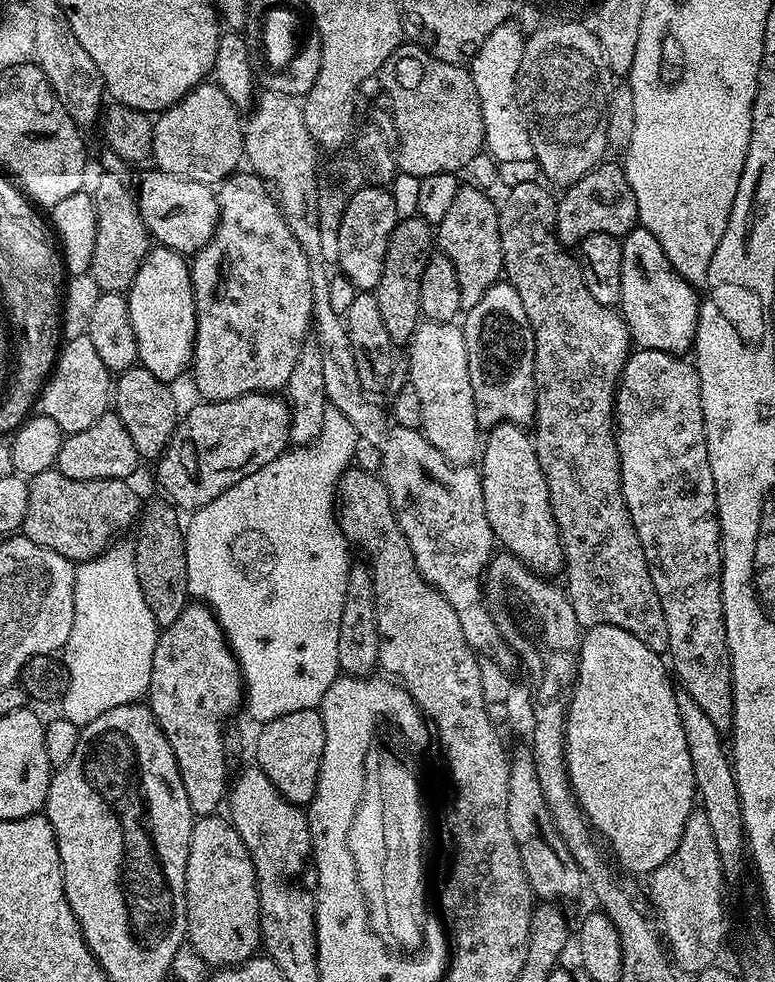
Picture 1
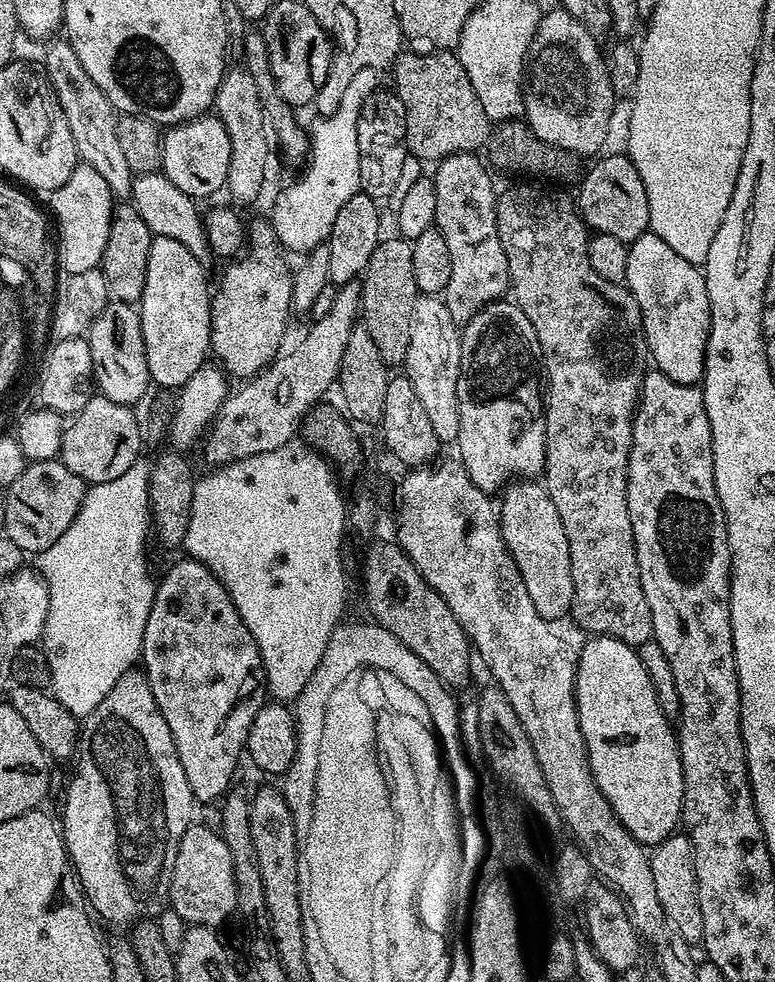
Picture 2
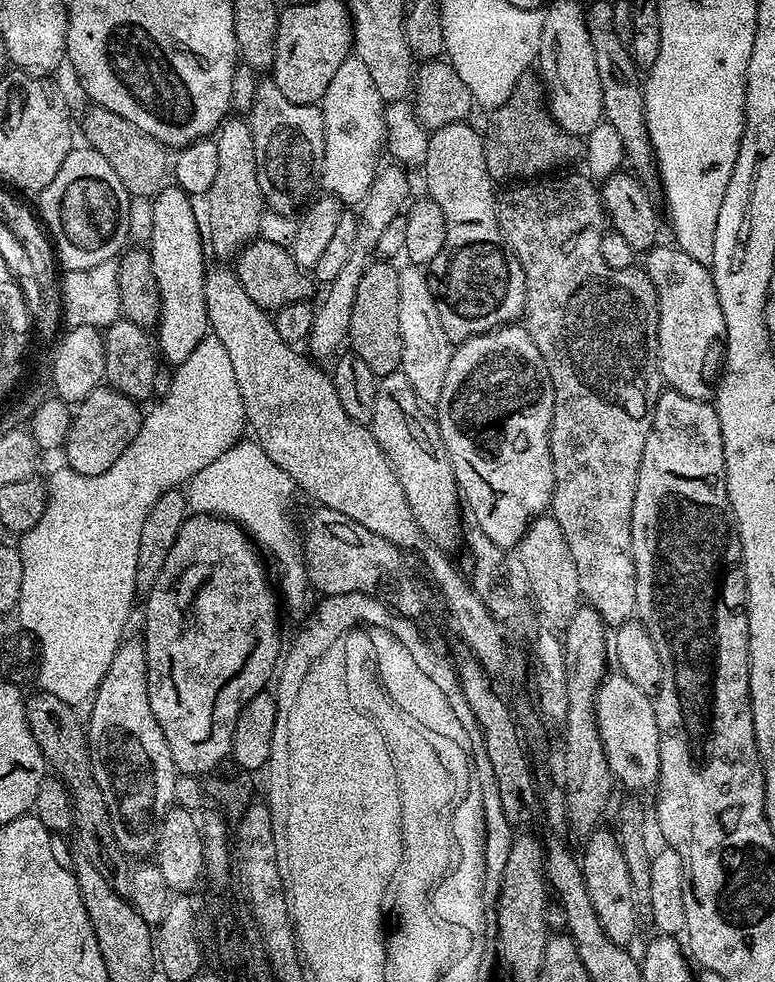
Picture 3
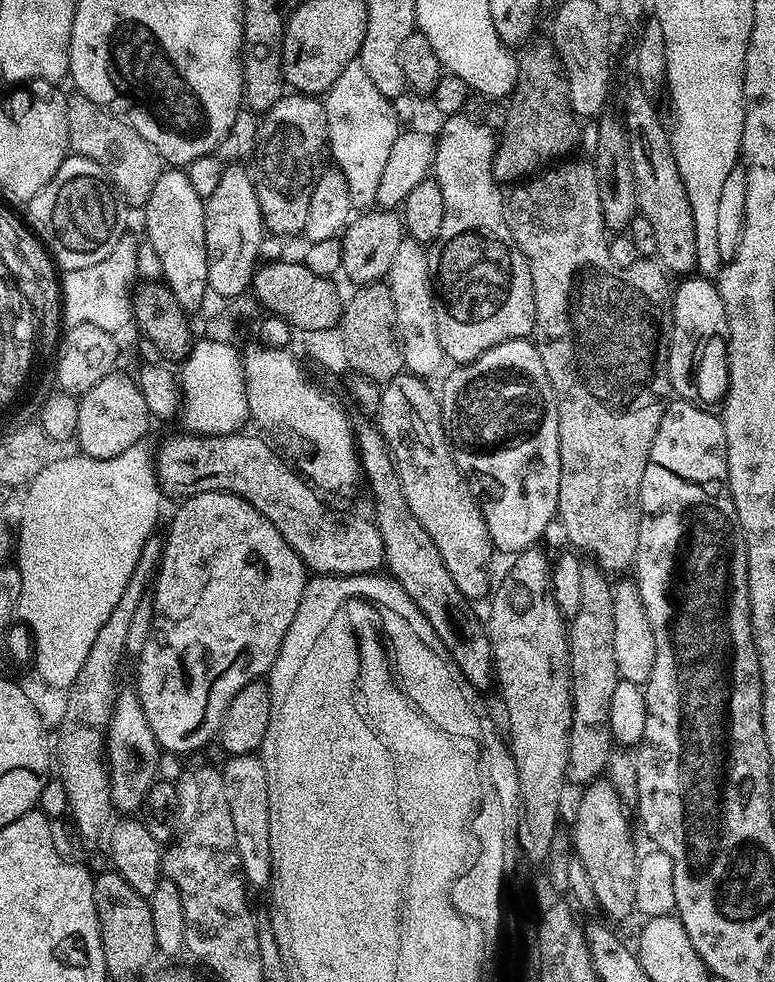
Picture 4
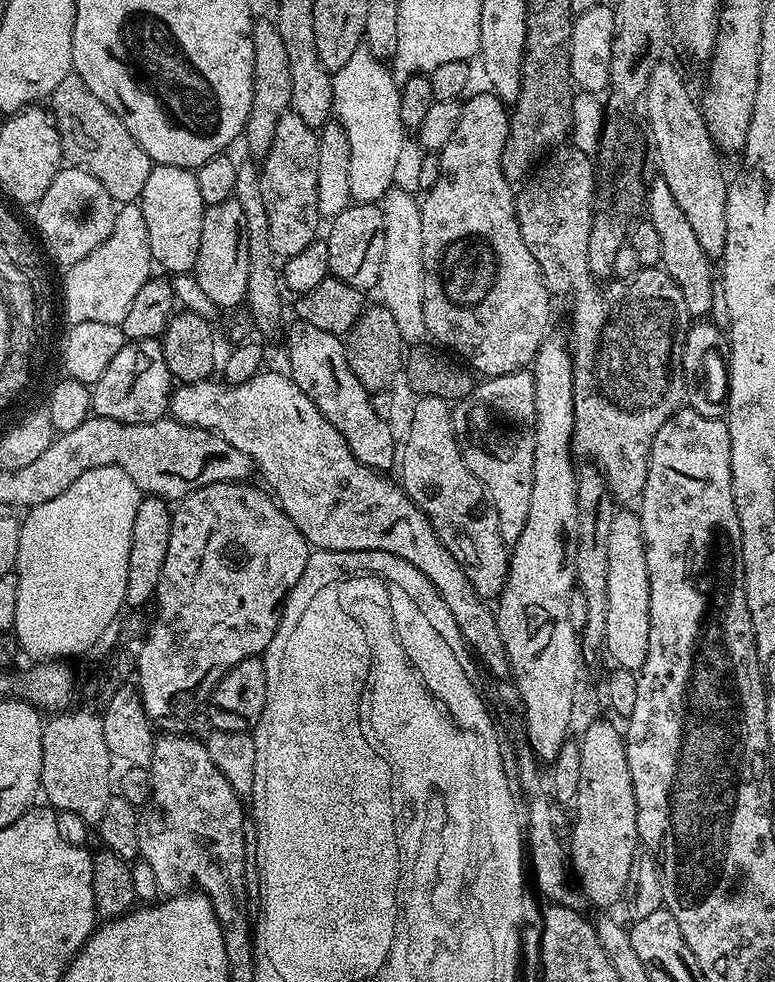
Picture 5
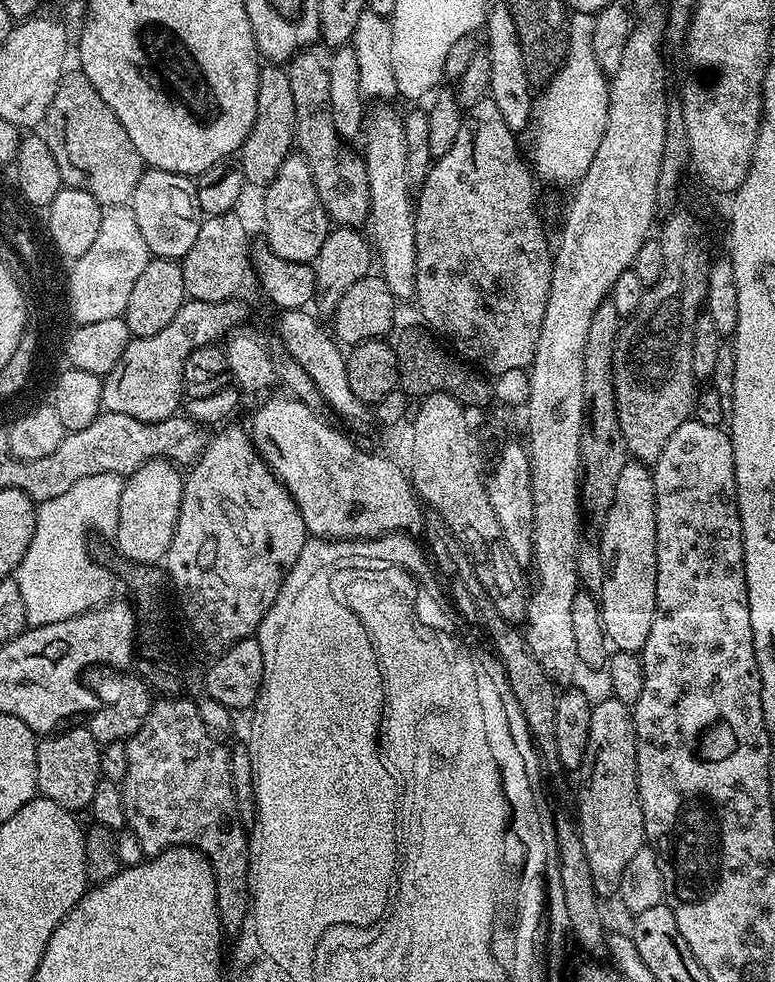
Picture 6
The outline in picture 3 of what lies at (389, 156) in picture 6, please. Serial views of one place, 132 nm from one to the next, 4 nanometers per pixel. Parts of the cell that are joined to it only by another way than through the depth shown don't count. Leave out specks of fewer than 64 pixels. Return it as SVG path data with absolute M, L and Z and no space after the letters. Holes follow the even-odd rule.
M420 266L407 267L401 267L398 272L398 330L402 334L404 347L400 371L406 374L421 402L434 406L442 398L442 386L446 382L446 370L450 370L454 344L448 339L446 330L442 330L442 309L436 303L436 293L425 269Z

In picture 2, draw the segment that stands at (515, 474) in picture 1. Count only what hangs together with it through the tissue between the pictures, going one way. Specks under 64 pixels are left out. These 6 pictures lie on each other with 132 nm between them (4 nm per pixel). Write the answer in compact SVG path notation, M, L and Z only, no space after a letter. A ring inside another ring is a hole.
M520 478L509 483L500 498L500 533L508 553L518 566L518 574L522 574L522 582L526 582L526 591L534 601L534 610L538 610L542 619L549 622L567 617L576 602L574 578L570 570L570 542L566 542L562 518L558 518L558 510L554 510L548 489L535 479Z

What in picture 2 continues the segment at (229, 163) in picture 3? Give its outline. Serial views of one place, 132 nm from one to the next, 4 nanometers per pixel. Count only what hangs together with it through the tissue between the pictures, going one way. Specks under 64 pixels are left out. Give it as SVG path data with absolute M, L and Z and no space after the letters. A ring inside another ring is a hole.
M232 67L225 71L224 77L220 80L214 112L219 116L222 126L226 126L226 134L230 134L230 174L226 185L227 195L232 195L237 200L235 201L237 205L252 204L256 200L256 195L263 190L264 175L268 172L270 128L266 123L264 101L260 98L260 91L254 78L247 68Z

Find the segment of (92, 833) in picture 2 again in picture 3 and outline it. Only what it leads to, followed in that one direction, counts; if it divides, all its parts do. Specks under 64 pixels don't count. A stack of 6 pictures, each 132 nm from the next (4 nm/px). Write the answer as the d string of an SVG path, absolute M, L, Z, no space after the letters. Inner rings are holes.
M139 635L131 636L121 640L87 709L88 753L121 848L151 853L162 818L174 807L178 773L166 734L150 710L146 646Z

